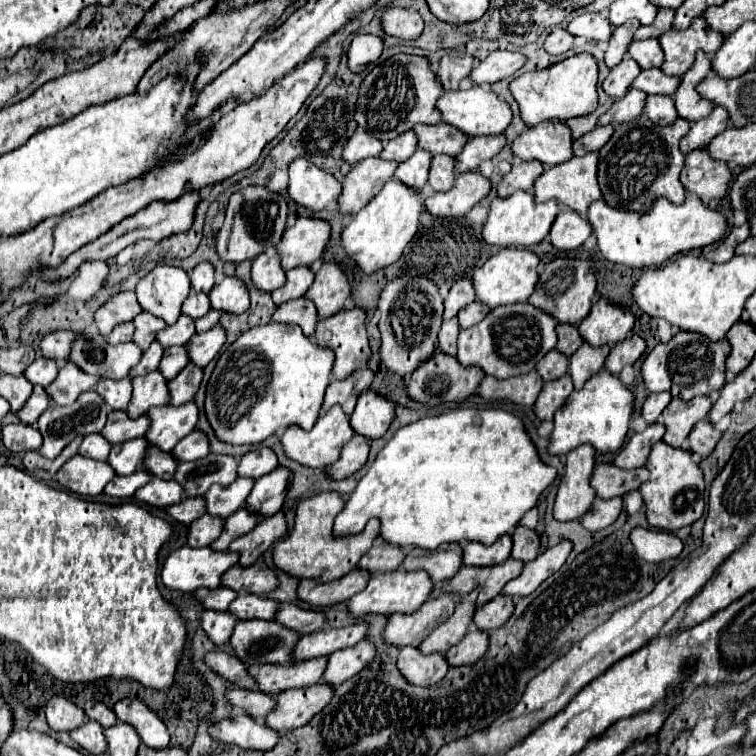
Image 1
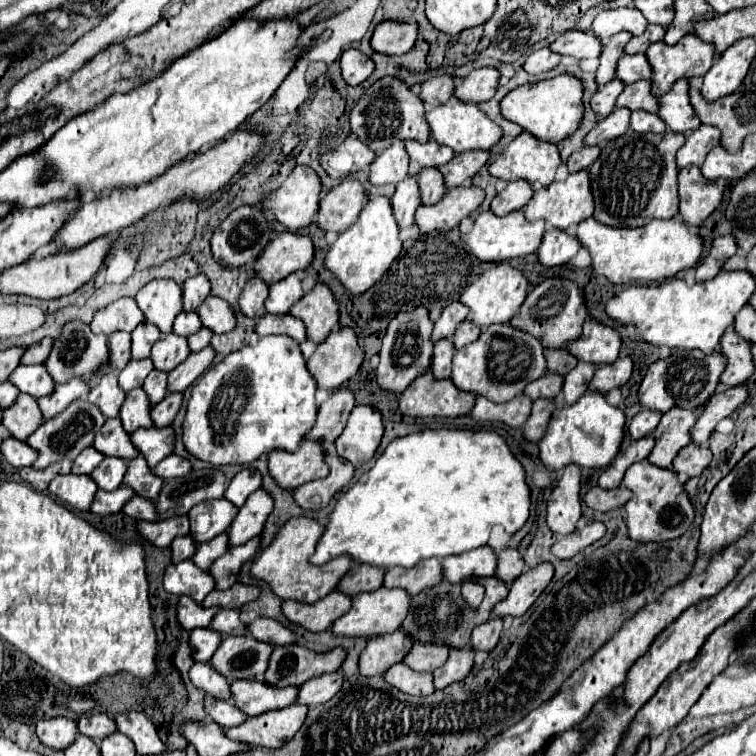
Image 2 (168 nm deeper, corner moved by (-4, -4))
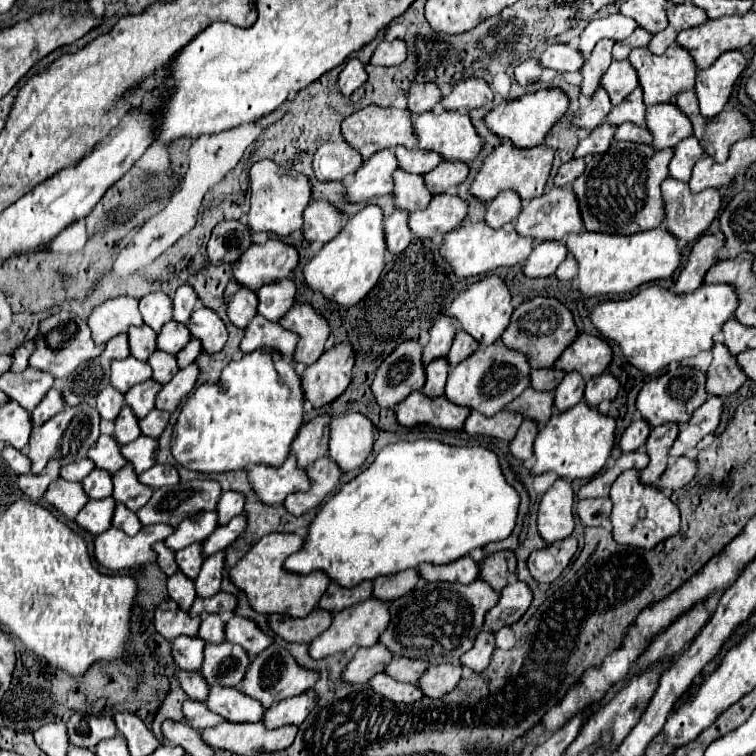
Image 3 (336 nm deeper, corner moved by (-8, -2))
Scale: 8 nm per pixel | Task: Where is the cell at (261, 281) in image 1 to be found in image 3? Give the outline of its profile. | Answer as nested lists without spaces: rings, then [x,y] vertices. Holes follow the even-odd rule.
[[[239,288],[229,302],[231,302],[231,304],[227,304],[229,322],[237,328],[247,328],[249,320],[253,320],[253,316],[257,314],[255,292],[249,292],[247,288]]]

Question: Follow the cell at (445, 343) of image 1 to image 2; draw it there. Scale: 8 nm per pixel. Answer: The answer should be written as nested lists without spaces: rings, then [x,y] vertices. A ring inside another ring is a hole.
[[[441,338],[435,342],[433,350],[433,366],[431,372],[435,378],[449,378],[451,376],[451,360],[455,354],[455,346],[451,338]]]

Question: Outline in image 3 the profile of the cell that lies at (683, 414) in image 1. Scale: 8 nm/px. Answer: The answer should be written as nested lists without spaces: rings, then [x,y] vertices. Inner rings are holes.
[[[665,424],[661,428],[651,428],[651,434],[645,442],[645,452],[649,454],[649,466],[641,470],[641,476],[639,476],[641,484],[655,484],[659,476],[665,472],[667,460],[669,460],[669,448],[673,446],[677,432],[679,432],[677,424]]]

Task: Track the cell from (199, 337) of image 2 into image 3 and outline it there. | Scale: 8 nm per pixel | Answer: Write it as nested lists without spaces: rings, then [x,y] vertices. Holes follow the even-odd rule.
[[[191,340],[181,352],[177,352],[177,364],[179,364],[179,368],[185,368],[187,364],[191,364],[199,354],[201,354],[201,344],[197,344],[195,340]]]

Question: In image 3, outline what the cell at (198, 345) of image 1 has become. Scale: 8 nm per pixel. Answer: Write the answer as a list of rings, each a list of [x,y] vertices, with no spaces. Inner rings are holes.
[[[189,364],[187,368],[179,370],[173,380],[169,384],[165,384],[159,394],[157,394],[157,400],[155,400],[155,408],[157,410],[167,410],[167,412],[173,412],[179,402],[189,396],[189,392],[193,390],[195,386],[195,380],[197,380],[197,366],[195,364]]]

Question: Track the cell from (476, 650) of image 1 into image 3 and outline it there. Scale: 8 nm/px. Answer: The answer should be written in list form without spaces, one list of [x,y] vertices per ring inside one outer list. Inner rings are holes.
[[[431,664],[417,680],[423,696],[427,698],[443,698],[449,694],[461,678],[461,664]]]

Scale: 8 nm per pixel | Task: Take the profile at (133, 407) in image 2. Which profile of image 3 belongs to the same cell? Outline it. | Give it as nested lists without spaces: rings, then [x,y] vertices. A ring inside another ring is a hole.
[[[125,406],[119,416],[115,418],[115,430],[113,430],[113,438],[119,446],[125,446],[133,440],[137,440],[141,436],[141,430],[137,428],[137,418],[133,418],[133,412],[129,406]]]

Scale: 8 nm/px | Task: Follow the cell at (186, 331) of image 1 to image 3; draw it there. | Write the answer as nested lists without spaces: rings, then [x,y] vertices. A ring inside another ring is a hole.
[[[153,352],[153,356],[149,356],[147,362],[153,368],[151,380],[159,382],[159,384],[167,384],[175,376],[175,372],[179,370],[175,356],[163,356],[161,352]]]

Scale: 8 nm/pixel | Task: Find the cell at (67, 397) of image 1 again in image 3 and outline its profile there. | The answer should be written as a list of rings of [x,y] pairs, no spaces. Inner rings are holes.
[[[51,388],[47,392],[47,396],[39,402],[39,406],[31,412],[31,422],[33,426],[41,426],[43,422],[47,422],[51,416],[55,416],[57,412],[61,412],[65,406],[65,402],[61,400],[61,392],[57,392],[55,388]]]

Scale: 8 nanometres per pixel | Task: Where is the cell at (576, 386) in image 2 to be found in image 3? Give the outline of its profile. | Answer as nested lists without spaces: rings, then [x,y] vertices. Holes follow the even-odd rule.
[[[577,372],[565,374],[561,384],[553,390],[553,406],[559,412],[573,408],[583,400],[583,388],[585,388],[585,382],[581,376],[577,376]]]

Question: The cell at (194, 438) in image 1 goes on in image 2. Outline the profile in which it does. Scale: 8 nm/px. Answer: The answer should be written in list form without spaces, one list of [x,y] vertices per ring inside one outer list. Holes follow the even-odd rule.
[[[171,454],[167,456],[165,460],[161,460],[153,472],[165,480],[171,480],[171,478],[177,478],[177,476],[185,476],[191,472],[191,462],[183,456],[177,456],[177,454]]]

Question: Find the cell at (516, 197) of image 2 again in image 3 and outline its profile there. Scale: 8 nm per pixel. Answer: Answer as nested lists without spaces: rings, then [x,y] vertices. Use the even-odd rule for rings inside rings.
[[[501,192],[497,200],[491,200],[487,204],[485,224],[491,228],[501,228],[507,222],[513,222],[521,210],[521,200],[513,196],[513,192]]]

